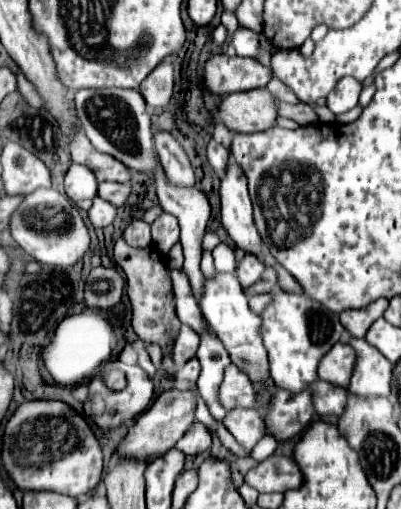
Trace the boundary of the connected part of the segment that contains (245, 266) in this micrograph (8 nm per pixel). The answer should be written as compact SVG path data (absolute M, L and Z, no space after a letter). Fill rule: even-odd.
M246 253L246 255L240 259L238 269L236 269L236 275L238 275L240 285L242 285L244 289L252 287L254 283L258 283L258 281L262 279L264 269L266 269L266 267L264 267L264 263L262 263L258 257Z

